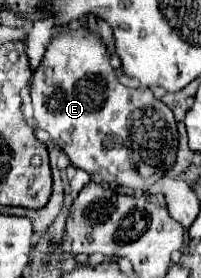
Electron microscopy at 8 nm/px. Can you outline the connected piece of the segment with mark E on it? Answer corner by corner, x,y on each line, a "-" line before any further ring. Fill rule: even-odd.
86,26
78,30
66,30
54,36
40,66
32,76
32,106
34,118
42,130
68,154
70,162
104,184
118,184
132,190
148,190
158,182
166,170
174,166
178,148
178,130
170,108
154,98
150,88
122,86
110,64
106,46
98,34
92,34

